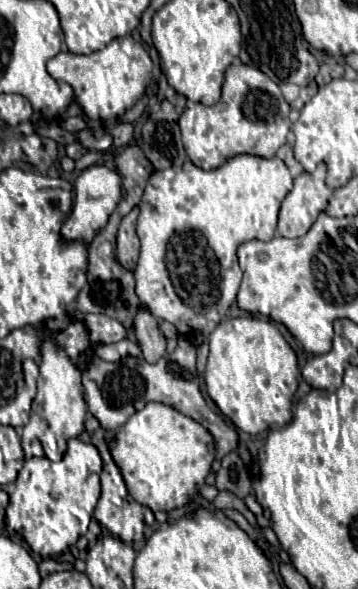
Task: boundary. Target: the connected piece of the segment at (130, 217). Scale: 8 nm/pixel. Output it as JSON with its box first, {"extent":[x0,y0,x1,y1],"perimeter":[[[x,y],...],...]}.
{"extent":[117,206,139,270],"perimeter":[[[135,206],[123,220],[119,226],[119,234],[117,234],[117,258],[121,262],[123,268],[127,270],[135,270],[135,264],[139,260],[139,238],[135,234],[135,222],[139,216],[139,208]]]}

